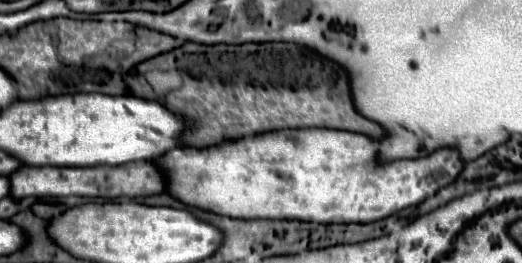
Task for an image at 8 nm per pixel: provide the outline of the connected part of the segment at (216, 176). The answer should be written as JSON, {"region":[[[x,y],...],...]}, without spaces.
{"region":[[[300,128],[254,134],[238,142],[208,146],[206,150],[186,146],[186,150],[174,150],[174,154],[166,154],[166,158],[154,158],[154,162],[158,162],[158,166],[170,174],[170,186],[166,186],[166,192],[186,206],[196,206],[214,214],[226,214],[228,218],[302,220],[316,224],[364,224],[386,218],[408,206],[420,204],[428,196],[436,194],[442,186],[454,182],[462,172],[460,154],[458,150],[450,148],[436,150],[424,158],[394,160],[388,164],[378,164],[376,154],[378,144],[368,136],[330,128]]]}

